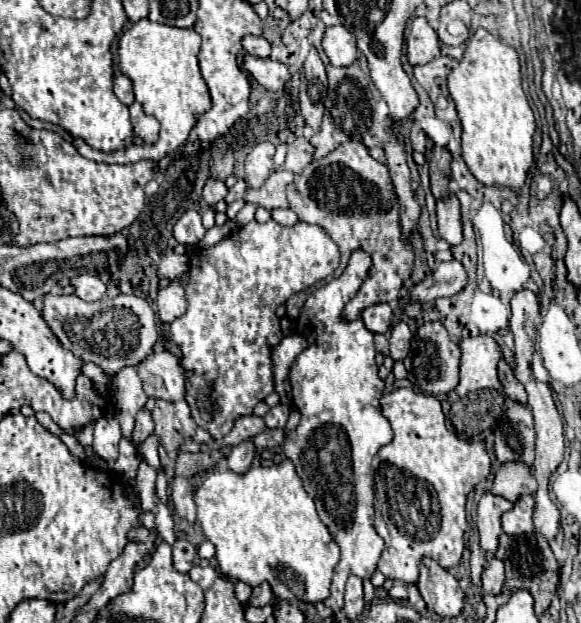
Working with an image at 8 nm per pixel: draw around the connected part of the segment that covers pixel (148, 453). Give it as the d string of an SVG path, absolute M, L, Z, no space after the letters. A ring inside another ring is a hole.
M150 435L150 437L146 439L146 443L142 443L140 453L142 453L142 459L144 459L154 471L162 471L160 457L158 457L158 439L156 439L156 435Z

